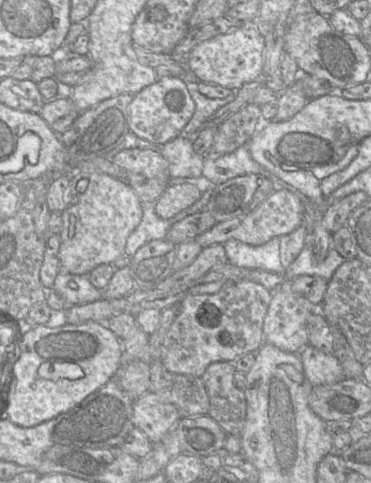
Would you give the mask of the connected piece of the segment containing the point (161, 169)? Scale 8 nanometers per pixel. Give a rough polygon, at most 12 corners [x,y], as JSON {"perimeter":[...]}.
{"perimeter":[[125,149],[112,161],[142,203],[169,185],[169,162],[157,150]]}

